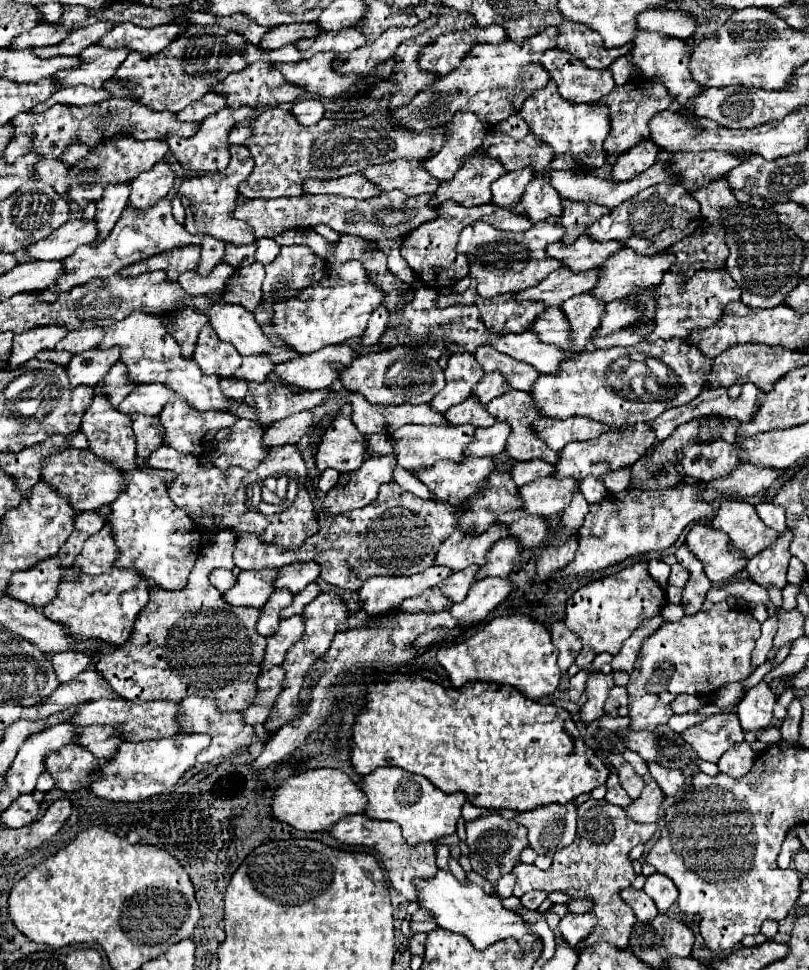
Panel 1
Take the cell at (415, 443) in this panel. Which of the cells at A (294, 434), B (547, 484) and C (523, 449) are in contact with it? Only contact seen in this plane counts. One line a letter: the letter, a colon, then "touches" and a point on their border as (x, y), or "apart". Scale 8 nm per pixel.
A: apart
B: apart
C: apart

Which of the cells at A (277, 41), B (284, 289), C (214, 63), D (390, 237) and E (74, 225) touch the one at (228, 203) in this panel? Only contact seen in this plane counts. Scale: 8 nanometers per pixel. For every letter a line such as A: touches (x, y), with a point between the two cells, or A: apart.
A: apart
B: apart
C: apart
D: touches (251, 227)
E: apart

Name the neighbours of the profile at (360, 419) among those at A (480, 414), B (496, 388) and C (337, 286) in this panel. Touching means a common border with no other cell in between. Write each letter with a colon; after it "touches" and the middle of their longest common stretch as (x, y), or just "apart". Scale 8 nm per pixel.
A: touches (447, 420)
B: apart
C: apart

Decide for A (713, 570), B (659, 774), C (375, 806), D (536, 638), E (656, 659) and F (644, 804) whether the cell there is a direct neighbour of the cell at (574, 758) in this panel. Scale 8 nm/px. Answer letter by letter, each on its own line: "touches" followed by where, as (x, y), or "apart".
A: apart
B: apart
C: touches (422, 776)
D: touches (499, 683)
E: apart
F: apart

